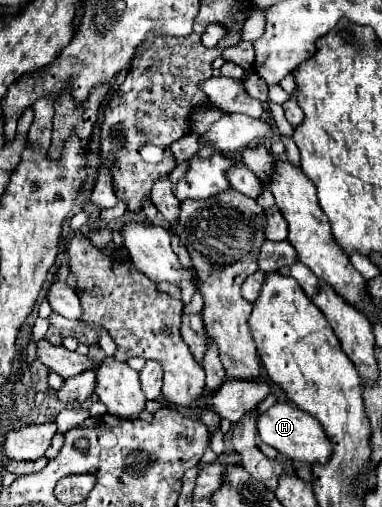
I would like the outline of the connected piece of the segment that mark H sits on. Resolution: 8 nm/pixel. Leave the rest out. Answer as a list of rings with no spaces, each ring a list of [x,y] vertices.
[[[284,400],[276,402],[270,410],[258,416],[258,434],[266,444],[270,444],[280,454],[286,454],[292,460],[304,460],[308,464],[328,462],[332,454],[332,444],[328,442],[322,426],[310,414],[304,414],[300,408]]]

